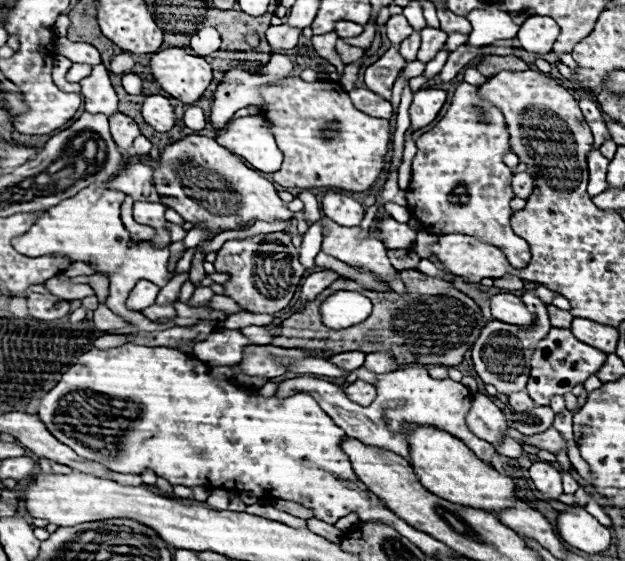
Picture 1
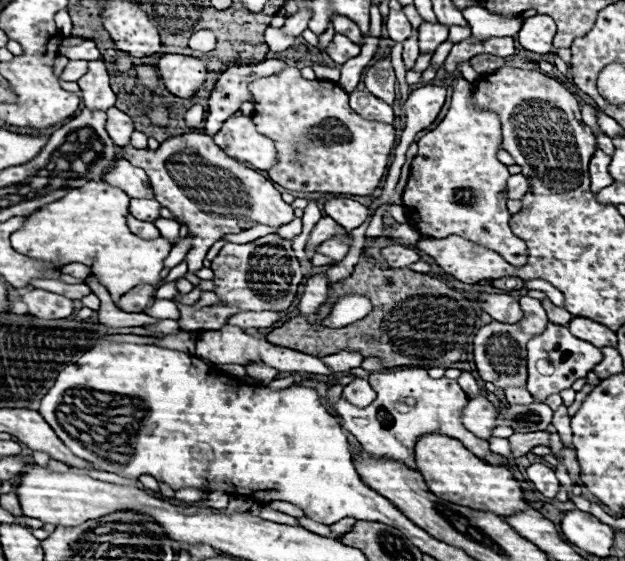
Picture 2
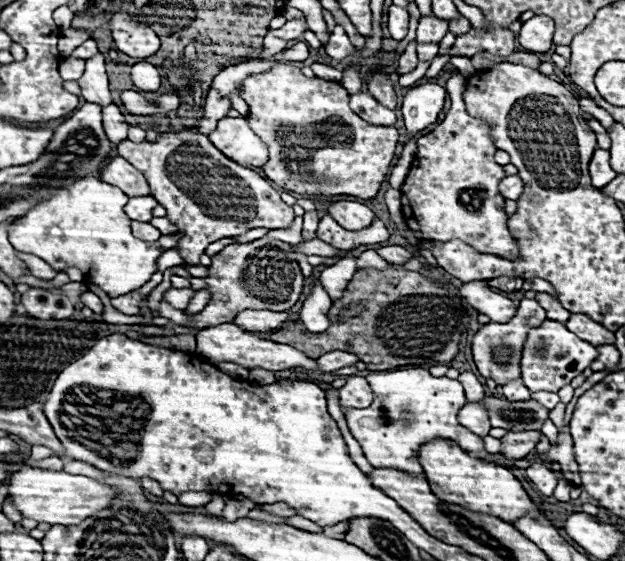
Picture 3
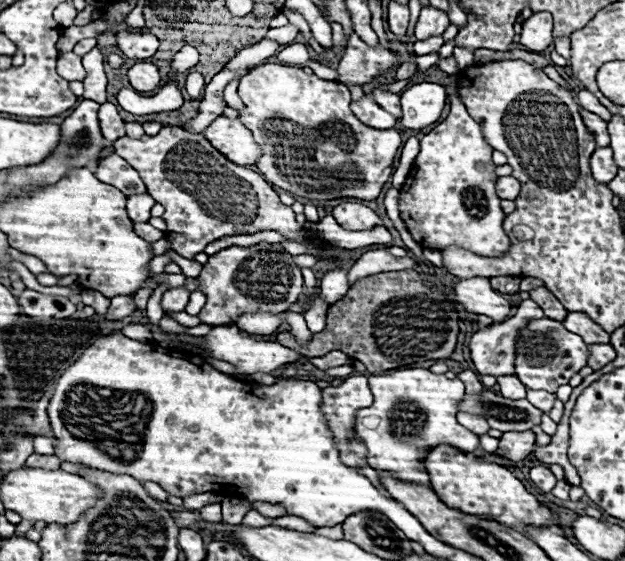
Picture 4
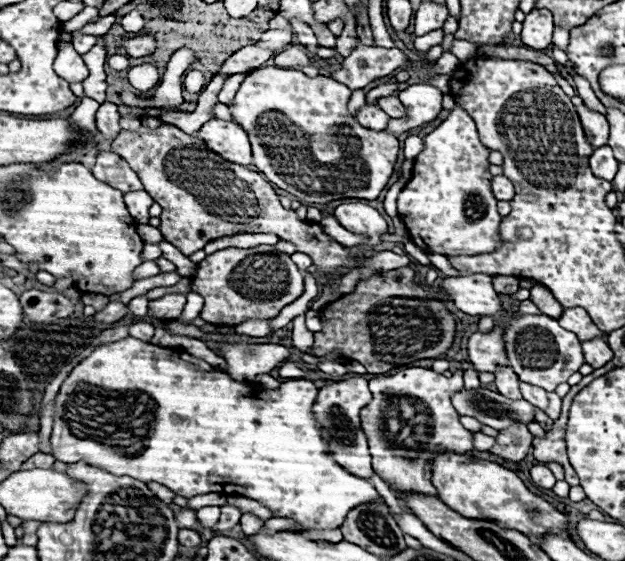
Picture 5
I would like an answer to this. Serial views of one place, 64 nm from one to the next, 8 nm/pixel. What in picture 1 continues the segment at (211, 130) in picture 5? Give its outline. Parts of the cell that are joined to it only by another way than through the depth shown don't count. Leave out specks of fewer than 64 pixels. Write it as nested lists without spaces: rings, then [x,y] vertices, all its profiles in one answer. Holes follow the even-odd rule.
[[[260,114],[232,118],[216,136],[216,142],[266,174],[280,170],[284,160],[284,154],[278,150],[276,140],[268,132],[268,124]]]

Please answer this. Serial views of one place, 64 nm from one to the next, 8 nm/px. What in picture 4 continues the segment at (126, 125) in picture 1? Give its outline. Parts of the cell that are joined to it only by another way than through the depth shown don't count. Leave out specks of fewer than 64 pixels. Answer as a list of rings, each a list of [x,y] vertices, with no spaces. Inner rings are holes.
[[[104,102],[98,110],[98,118],[100,118],[100,128],[106,140],[114,142],[118,140],[122,134],[126,134],[124,130],[124,120],[118,116],[118,108],[110,102]]]

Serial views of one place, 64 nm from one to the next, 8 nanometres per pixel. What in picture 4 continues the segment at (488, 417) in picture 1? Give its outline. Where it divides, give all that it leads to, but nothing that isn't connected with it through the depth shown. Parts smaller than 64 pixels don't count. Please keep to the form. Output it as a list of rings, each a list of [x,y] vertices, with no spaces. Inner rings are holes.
[[[458,412],[458,422],[468,428],[470,432],[474,434],[486,434],[488,432],[488,422],[482,418],[482,416],[476,416],[476,414],[466,414],[466,412]]]

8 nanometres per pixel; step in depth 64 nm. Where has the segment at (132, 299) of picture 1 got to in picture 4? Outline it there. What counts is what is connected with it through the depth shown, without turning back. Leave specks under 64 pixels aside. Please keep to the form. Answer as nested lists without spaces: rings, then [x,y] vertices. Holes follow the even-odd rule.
[[[116,296],[116,298],[112,298],[112,304],[102,318],[104,320],[122,320],[124,316],[130,316],[134,310],[136,308],[132,302],[132,296]]]

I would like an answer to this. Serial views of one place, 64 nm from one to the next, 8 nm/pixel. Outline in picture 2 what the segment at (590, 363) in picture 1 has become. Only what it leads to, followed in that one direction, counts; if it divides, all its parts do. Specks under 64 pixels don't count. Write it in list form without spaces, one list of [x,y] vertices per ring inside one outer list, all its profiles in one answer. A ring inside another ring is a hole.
[[[548,322],[544,334],[538,334],[532,338],[526,346],[528,356],[526,356],[526,368],[528,368],[528,380],[526,388],[534,396],[536,402],[544,402],[548,394],[558,394],[574,384],[574,380],[584,378],[588,370],[592,370],[600,358],[602,352],[592,346],[590,342],[580,342],[580,338],[572,336],[566,326],[556,326]]]

